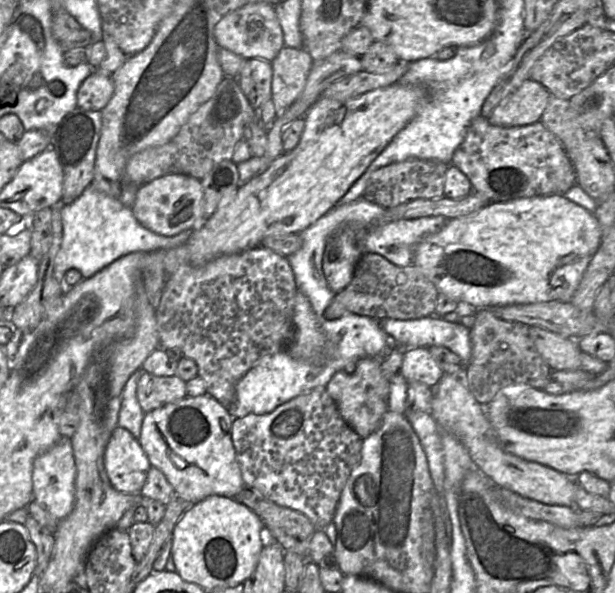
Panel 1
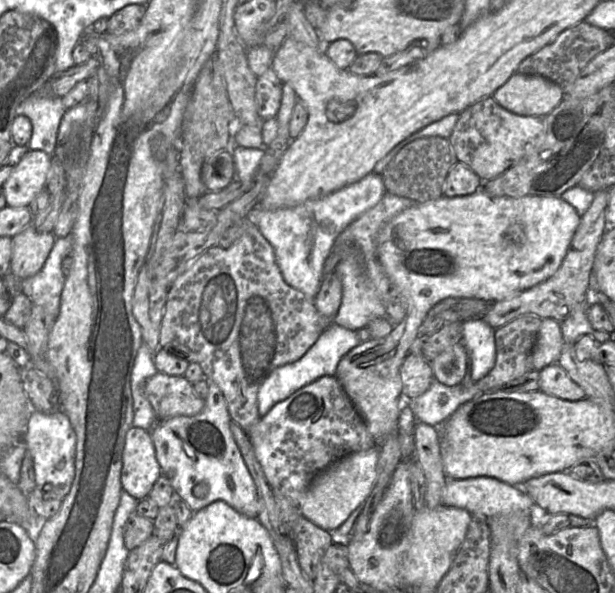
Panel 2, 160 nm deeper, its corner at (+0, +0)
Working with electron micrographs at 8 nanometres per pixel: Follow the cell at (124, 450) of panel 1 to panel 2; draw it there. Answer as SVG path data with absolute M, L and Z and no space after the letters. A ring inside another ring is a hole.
M132 426L122 453L122 489L138 501L146 499L161 474L150 432Z

